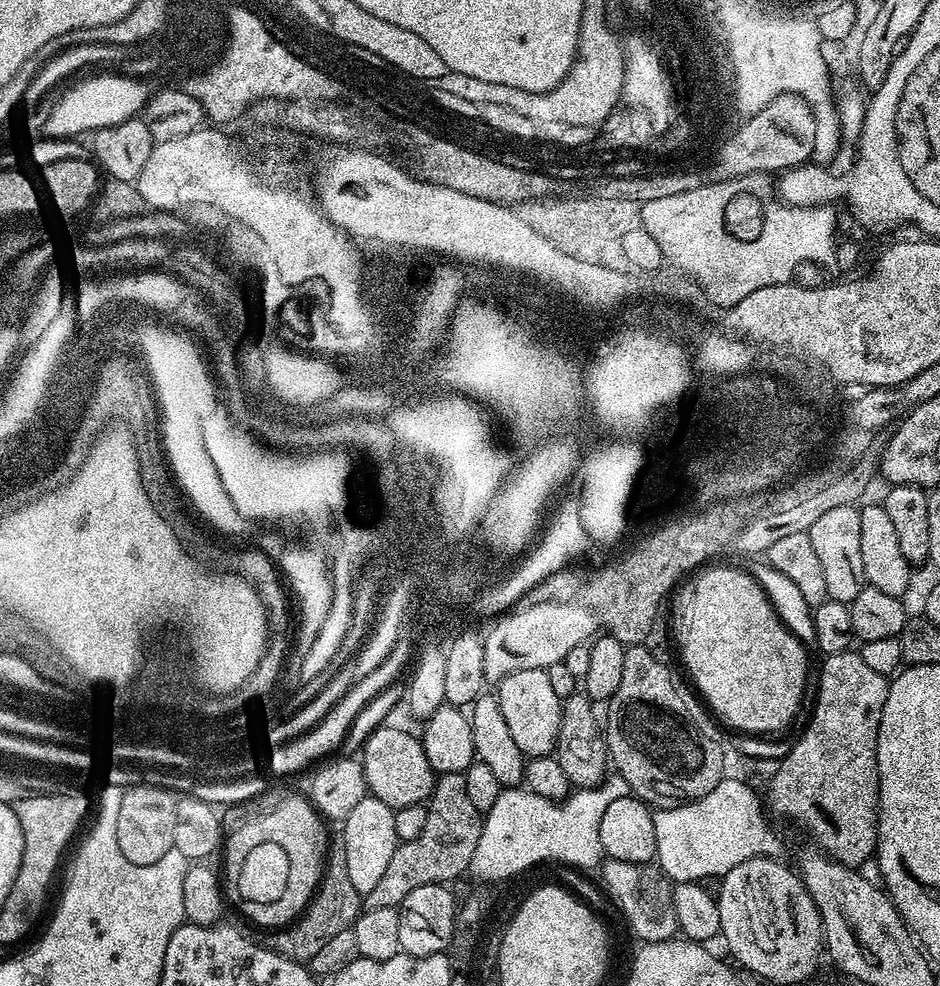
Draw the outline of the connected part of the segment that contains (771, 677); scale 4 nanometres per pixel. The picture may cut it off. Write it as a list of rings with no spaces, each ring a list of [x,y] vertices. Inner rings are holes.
[[[713,570],[709,576],[698,578],[684,610],[684,620],[682,616],[678,624],[680,656],[696,683],[695,691],[702,697],[703,703],[720,720],[722,718],[730,727],[737,728],[734,729],[737,733],[773,734],[782,731],[800,708],[804,686],[809,683],[810,665],[804,653],[805,645],[780,620],[755,577],[744,570]]]

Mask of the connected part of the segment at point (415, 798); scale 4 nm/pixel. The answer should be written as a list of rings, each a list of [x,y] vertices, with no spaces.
[[[388,727],[374,729],[364,742],[362,763],[369,793],[386,802],[386,806],[394,810],[424,804],[436,785],[437,773],[433,772],[426,758],[421,737],[411,736],[404,728]]]

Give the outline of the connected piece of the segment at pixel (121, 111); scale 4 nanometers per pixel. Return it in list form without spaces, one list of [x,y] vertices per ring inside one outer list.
[[[120,75],[118,78],[102,78],[94,80],[78,90],[74,90],[64,104],[58,106],[52,120],[48,122],[46,130],[50,132],[50,139],[67,139],[82,136],[84,132],[119,127],[122,122],[130,119],[134,114],[139,115],[146,107],[152,95],[149,81]]]

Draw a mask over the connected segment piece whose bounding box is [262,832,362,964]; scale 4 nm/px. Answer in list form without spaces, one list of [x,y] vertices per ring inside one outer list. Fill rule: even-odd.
[[[336,832],[331,835],[324,875],[312,902],[289,926],[265,933],[262,943],[271,952],[282,954],[291,961],[308,964],[331,938],[349,929],[361,911],[362,894],[351,884],[350,874],[347,873],[345,838],[343,833]]]

